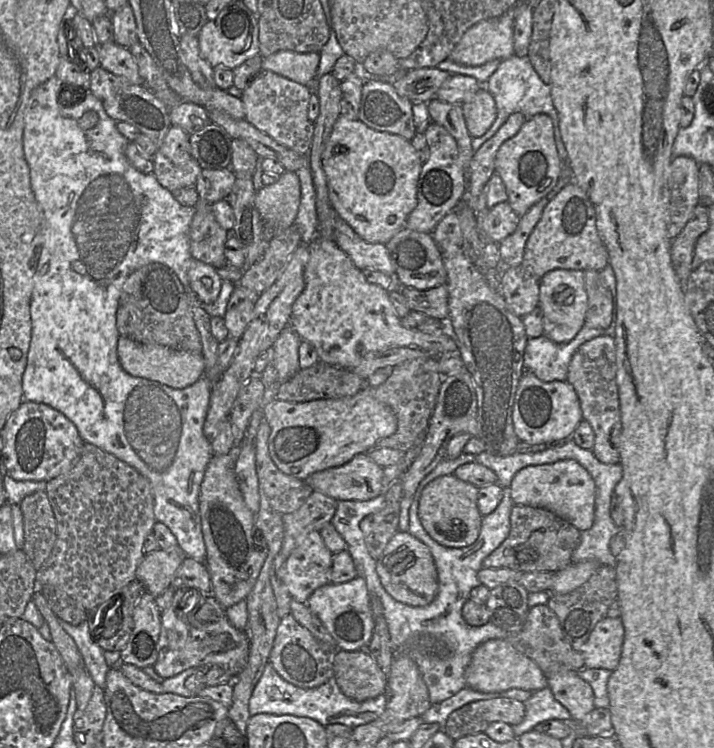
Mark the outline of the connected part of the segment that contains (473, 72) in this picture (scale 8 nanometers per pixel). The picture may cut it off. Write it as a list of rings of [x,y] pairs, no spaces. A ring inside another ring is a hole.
[[[513,55],[506,60],[492,60],[480,66],[465,66],[446,59],[439,63],[437,68],[451,74],[467,75],[475,78],[481,85],[485,85],[495,100],[497,107],[496,120],[483,136],[472,139],[474,152],[478,151],[479,148],[498,131],[508,117],[516,112],[522,113],[526,119],[530,119],[538,114],[548,115],[553,122],[554,137],[561,135],[558,113],[552,101],[551,86],[545,84],[540,79],[528,56],[518,57]]]

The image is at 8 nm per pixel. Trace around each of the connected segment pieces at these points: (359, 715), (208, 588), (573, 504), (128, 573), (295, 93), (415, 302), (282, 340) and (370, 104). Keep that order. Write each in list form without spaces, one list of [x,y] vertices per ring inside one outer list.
[[[271,663],[266,664],[249,701],[250,716],[258,714],[292,715],[310,718],[324,727],[331,724],[342,724],[352,730],[376,720],[383,714],[385,708],[385,694],[357,702],[341,692],[334,677],[316,688],[303,689],[284,680]]]
[[[185,557],[170,586],[177,590],[196,589],[204,595],[212,594],[211,578],[206,564],[190,557]]]
[[[564,459],[520,469],[512,479],[510,494],[515,505],[550,510],[574,525],[580,532],[591,528],[594,522],[595,483],[588,471],[576,460]]]
[[[84,442],[72,468],[46,483],[45,492],[57,524],[57,537],[50,556],[36,572],[42,586],[54,586],[73,598],[88,613],[121,593],[136,579],[136,569],[144,557],[143,544],[156,522],[154,501],[148,480],[126,462],[101,448]]]
[[[260,70],[242,90],[245,120],[279,144],[300,154],[307,154],[312,143],[314,123],[308,118],[311,92],[307,86],[269,70]]]
[[[445,284],[428,290],[403,287],[401,293],[405,297],[410,310],[424,313],[438,320],[448,319],[449,297],[448,289]]]
[[[288,324],[272,345],[271,362],[276,368],[280,383],[290,379],[300,369],[298,349],[301,341],[293,327]]]
[[[366,80],[362,86],[359,120],[368,127],[411,140],[417,128],[413,103],[396,92],[391,80]]]

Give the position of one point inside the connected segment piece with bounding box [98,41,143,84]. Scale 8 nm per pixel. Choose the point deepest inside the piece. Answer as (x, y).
(115, 58)

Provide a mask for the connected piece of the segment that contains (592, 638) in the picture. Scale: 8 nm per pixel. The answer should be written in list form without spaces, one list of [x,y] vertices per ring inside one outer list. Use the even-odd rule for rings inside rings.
[[[620,617],[600,620],[582,645],[580,653],[585,667],[603,668],[611,672],[619,664],[624,641],[624,627]]]

